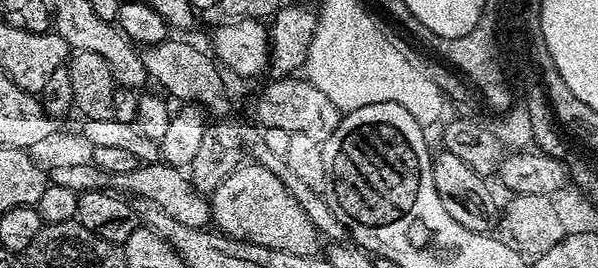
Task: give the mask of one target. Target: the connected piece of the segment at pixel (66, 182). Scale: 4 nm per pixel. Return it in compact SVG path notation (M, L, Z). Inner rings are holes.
M161 160L140 164L132 172L111 175L105 174L99 166L88 163L71 167L56 167L49 171L48 178L53 185L60 188L72 188L78 195L83 194L85 190L105 190L111 186L115 191L131 199L152 200L154 206L159 206L164 212L168 212L172 220L180 220L180 224L188 224L188 228L203 229L209 227L212 222L209 197L197 191L189 177L179 167L168 166Z

